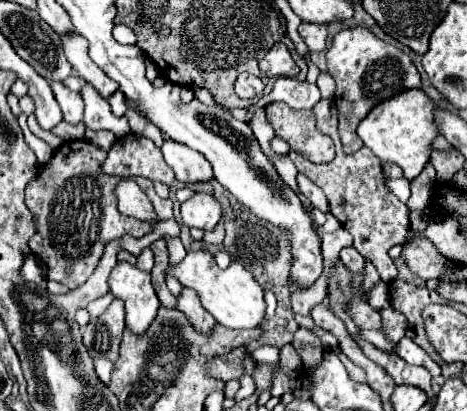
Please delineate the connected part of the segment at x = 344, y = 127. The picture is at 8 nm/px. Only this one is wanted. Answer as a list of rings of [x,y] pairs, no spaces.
[[[365,26],[345,28],[333,36],[331,48],[327,52],[327,66],[337,86],[335,104],[339,108],[339,134],[347,154],[357,152],[363,146],[357,136],[357,126],[377,104],[397,96],[403,90],[421,88],[421,76],[413,60],[403,50],[371,34]]]

